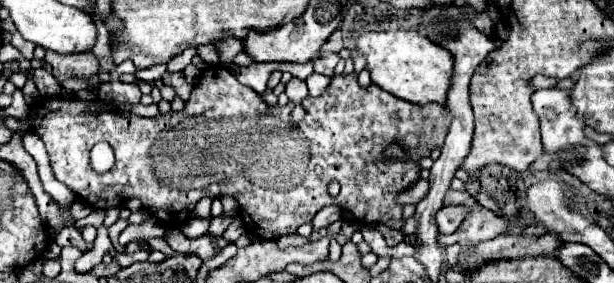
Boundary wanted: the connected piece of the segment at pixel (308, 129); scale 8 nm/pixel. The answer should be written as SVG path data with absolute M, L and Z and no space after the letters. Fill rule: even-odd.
M209 66L201 72L189 100L185 102L185 108L179 112L159 114L153 118L141 118L133 114L123 116L117 108L107 106L101 100L53 96L37 98L29 106L27 120L31 132L35 132L45 142L55 178L91 208L119 208L137 198L153 218L163 222L163 226L175 228L191 218L195 204L203 196L233 196L239 202L241 220L253 238L273 240L293 234L301 224L311 222L321 208L331 204L345 208L345 212L349 212L359 224L387 224L389 228L401 230L403 206L393 208L393 196L401 188L407 188L411 182L419 180L421 168L415 164L415 160L429 156L435 148L441 148L449 130L449 110L441 104L421 106L399 100L375 84L361 88L355 74L335 76L323 96L307 96L301 106L307 114L299 124L293 126L289 120L291 106L267 106L263 98L255 90L243 86L227 66ZM101 140L109 142L115 152L115 164L105 174L97 174L89 166L89 150ZM393 140L399 140L407 150L411 158L409 164L395 164L381 158L381 152ZM333 180L341 184L341 194L337 198L331 198L327 192L327 186Z

